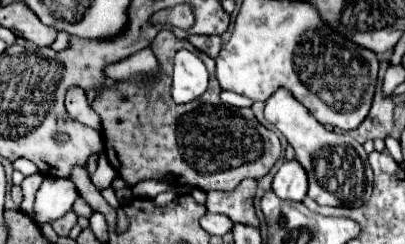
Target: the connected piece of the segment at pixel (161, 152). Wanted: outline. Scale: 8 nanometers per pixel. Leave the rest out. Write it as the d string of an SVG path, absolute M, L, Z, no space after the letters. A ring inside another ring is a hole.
M170 29L160 31L152 41L152 51L160 63L156 79L136 75L130 81L116 81L96 93L92 109L102 119L104 153L110 165L128 185L160 179L170 185L192 185L202 191L232 191L246 177L264 177L282 155L278 135L260 125L252 109L228 109L220 101L222 89L214 79L216 63L206 53L198 57L212 77L208 91L190 103L174 103L170 93L172 63L180 49L194 47L188 39L178 39Z

